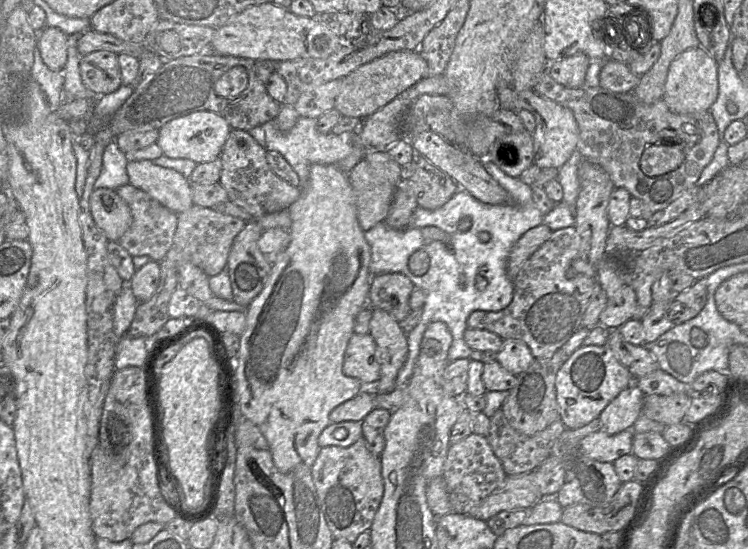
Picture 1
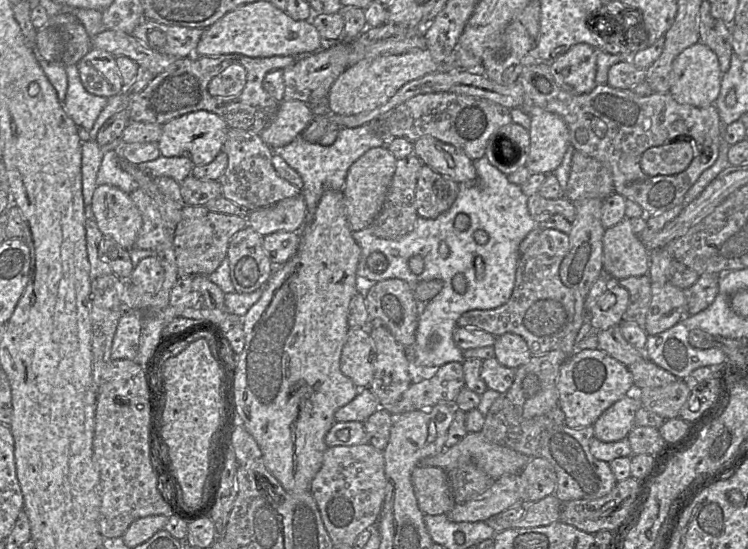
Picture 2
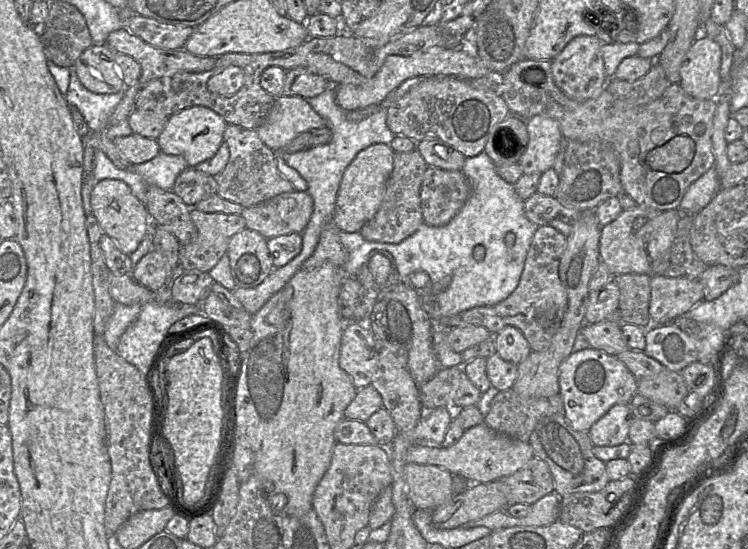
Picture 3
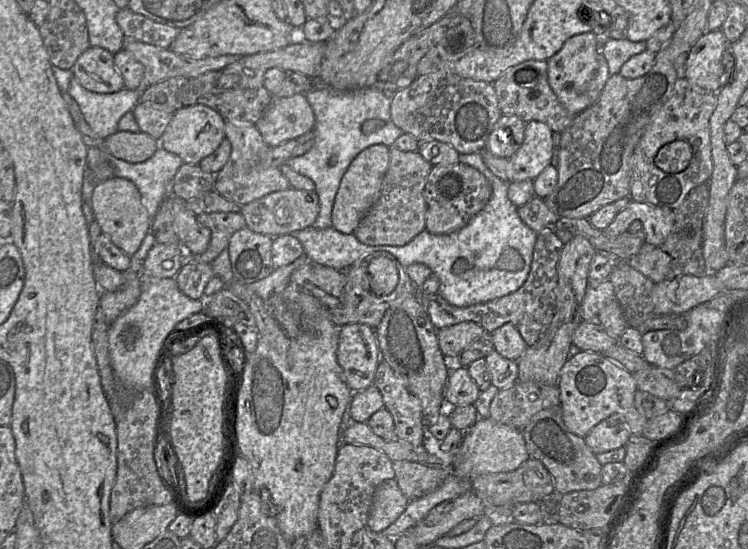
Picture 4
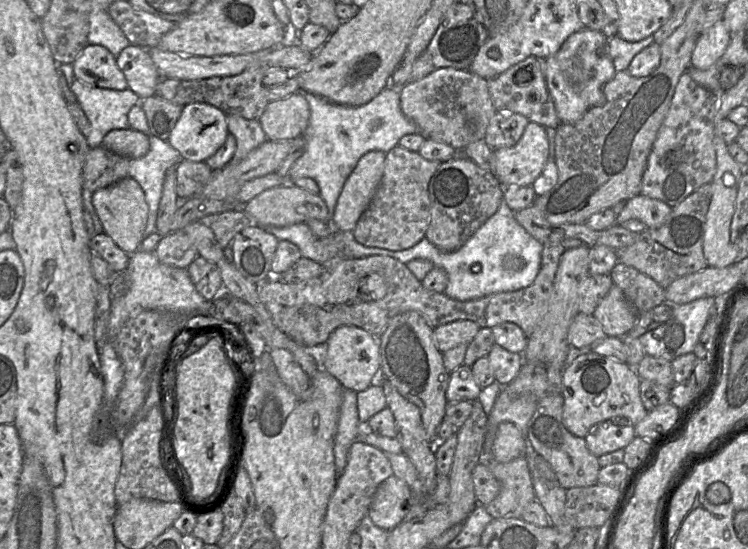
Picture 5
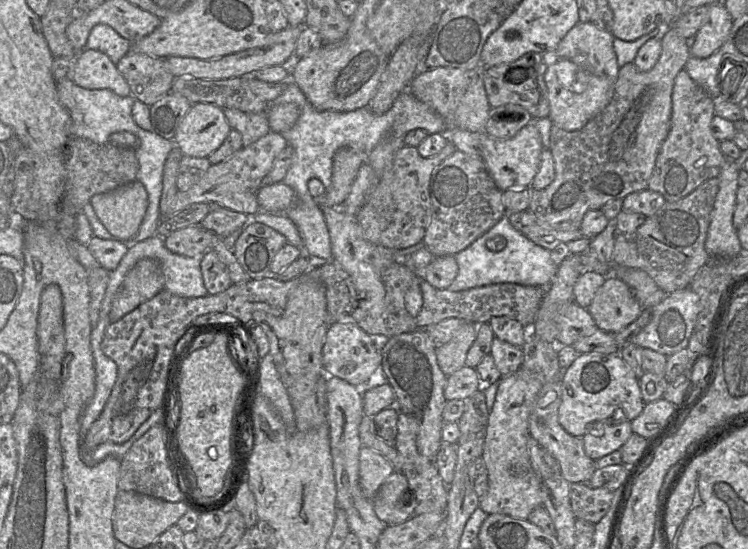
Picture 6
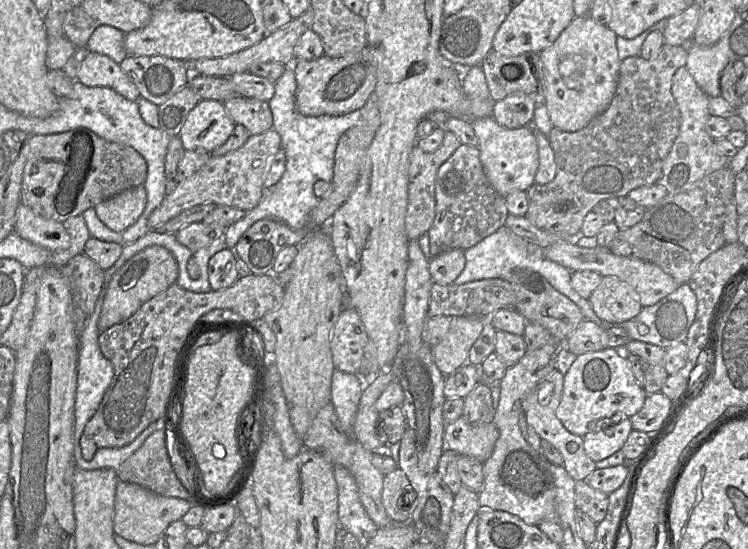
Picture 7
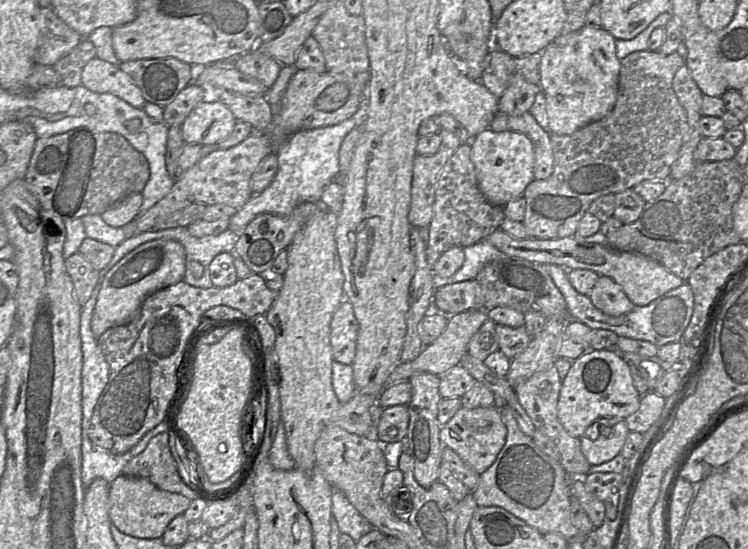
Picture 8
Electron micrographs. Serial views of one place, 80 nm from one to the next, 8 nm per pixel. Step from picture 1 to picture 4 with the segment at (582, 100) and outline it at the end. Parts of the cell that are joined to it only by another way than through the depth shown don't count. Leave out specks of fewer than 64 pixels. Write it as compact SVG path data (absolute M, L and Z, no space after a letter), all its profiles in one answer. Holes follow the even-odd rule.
M526 60L508 68L493 82L502 115L515 115L524 122L540 121L556 133L562 133L573 122L570 114L560 103L548 81L548 62L546 60ZM679 77L669 99L652 116L630 158L630 199L676 210L694 188L708 184L713 171L710 117L715 110L717 93L700 90L685 78ZM675 140L685 140L692 147L692 158L685 170L666 173L659 169L654 158L658 150Z

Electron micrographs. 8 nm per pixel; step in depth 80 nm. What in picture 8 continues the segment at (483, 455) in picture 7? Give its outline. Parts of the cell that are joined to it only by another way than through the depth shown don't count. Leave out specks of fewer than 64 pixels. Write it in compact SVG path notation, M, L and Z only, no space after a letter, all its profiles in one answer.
M496 406L467 409L461 407L440 429L443 446L455 451L470 467L482 474L496 460L503 448L507 427L502 420L501 411Z

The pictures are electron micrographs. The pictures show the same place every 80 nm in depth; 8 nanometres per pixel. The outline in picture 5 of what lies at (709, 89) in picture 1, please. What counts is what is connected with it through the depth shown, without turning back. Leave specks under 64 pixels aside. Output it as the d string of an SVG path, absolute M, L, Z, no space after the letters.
M723 20L701 32L692 51L690 64L699 70L710 68L725 52L731 33Z

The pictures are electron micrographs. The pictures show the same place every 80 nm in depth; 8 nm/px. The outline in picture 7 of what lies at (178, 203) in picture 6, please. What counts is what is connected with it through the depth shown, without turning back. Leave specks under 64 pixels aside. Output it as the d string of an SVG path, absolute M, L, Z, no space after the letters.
M269 129L261 134L249 136L248 140L234 151L222 156L210 156L197 172L177 183L173 192L164 197L149 216L149 228L155 229L182 211L205 203L234 207L244 212L252 210L262 198L265 174L272 157L280 148L280 135L274 129Z

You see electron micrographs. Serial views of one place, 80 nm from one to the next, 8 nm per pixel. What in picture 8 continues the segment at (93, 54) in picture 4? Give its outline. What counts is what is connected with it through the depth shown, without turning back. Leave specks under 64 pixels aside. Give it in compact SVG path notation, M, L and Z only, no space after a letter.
M97 57L83 67L81 85L95 93L113 94L136 108L142 109L146 102L139 87L118 65Z

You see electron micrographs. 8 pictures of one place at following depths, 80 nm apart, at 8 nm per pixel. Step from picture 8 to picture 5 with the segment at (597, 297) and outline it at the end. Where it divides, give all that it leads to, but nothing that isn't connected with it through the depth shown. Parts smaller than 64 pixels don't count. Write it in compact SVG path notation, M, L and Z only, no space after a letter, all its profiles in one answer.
M614 284L596 307L593 316L606 336L618 338L627 335L637 320L635 310L622 290Z

